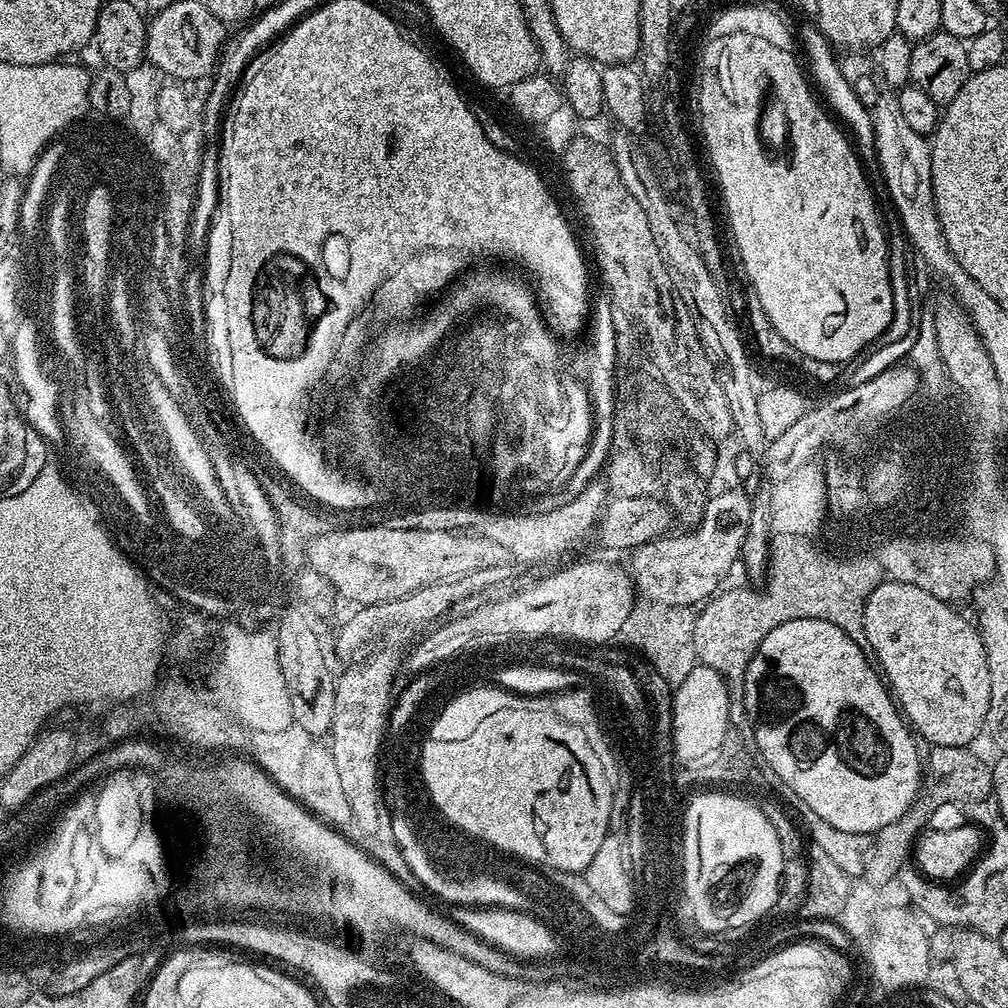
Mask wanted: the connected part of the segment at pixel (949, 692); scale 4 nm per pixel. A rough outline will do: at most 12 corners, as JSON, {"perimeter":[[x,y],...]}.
{"perimeter":[[916,583],[866,602],[867,647],[932,745],[985,727],[977,625]]}

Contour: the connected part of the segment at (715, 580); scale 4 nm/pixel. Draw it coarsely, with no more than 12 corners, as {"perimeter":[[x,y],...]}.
{"perimeter":[[742,490],[715,493],[681,536],[631,553],[649,601],[703,605],[741,559],[753,512]]}

